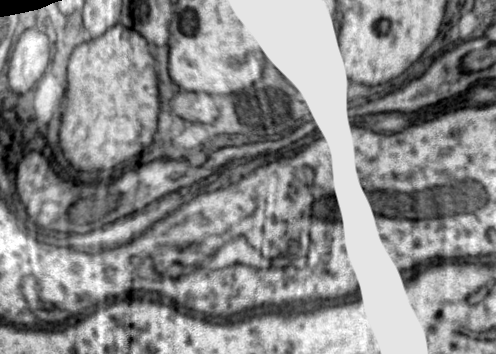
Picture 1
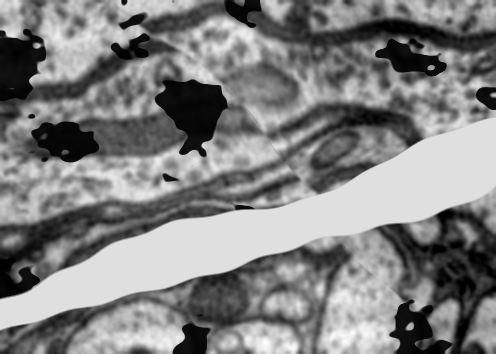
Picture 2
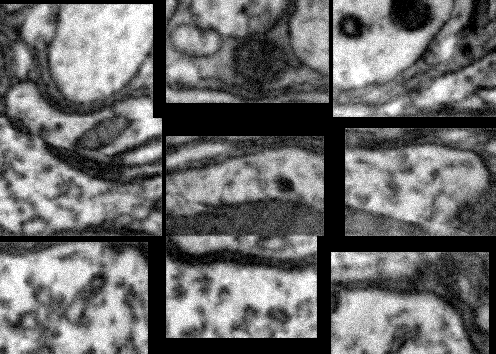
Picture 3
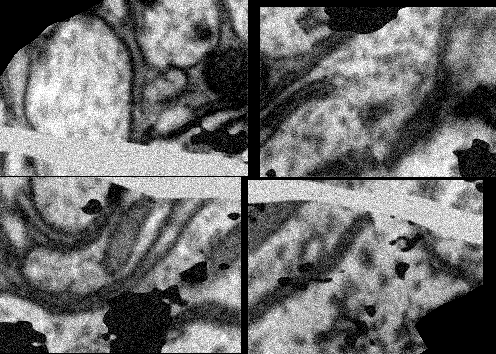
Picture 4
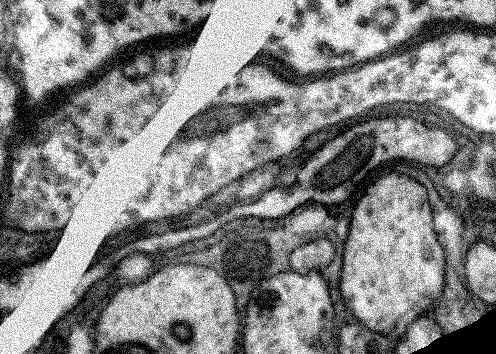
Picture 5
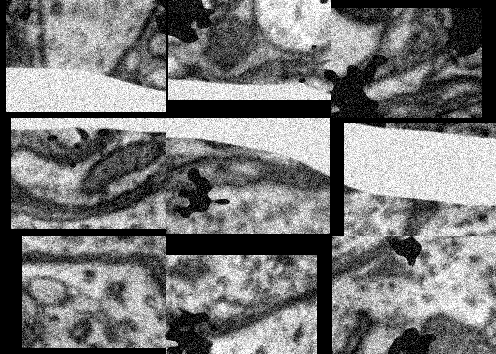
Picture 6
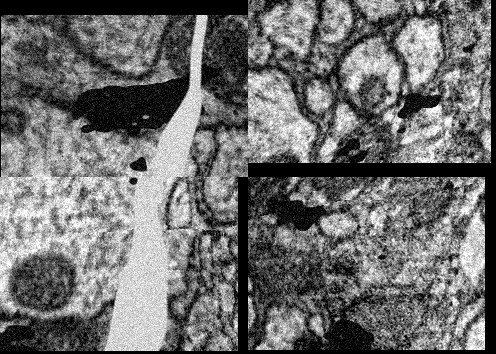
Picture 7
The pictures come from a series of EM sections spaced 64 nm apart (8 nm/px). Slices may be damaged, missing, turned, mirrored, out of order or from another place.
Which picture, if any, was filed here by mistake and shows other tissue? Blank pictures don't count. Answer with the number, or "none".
7

